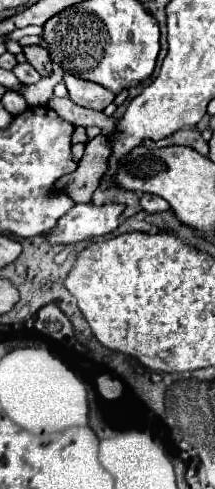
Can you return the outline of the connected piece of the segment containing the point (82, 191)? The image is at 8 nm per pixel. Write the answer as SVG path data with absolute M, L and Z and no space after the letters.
M97 135L87 141L85 155L79 161L79 167L57 181L57 187L67 189L73 201L87 203L91 201L93 191L99 187L101 177L107 173L107 157L111 155L111 141L107 135Z

